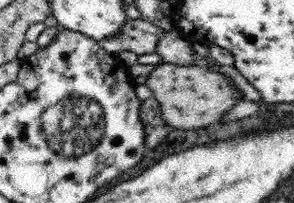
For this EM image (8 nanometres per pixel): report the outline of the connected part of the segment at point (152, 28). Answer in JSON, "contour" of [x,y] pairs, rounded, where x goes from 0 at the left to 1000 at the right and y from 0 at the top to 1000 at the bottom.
{"contour":[[[442,94],[398,182],[354,192],[340,222],[374,266],[401,266],[418,246],[473,271],[524,266],[551,172],[554,143],[524,123],[520,103]]]}

